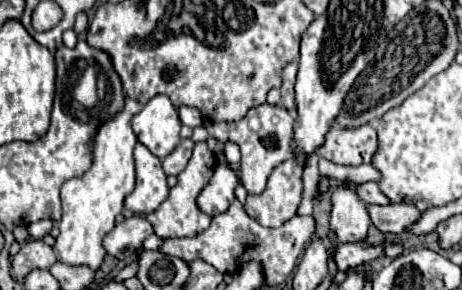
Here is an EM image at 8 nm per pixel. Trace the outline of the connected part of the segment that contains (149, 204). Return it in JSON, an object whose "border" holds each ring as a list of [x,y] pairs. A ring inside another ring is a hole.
{"border":[[[135,146],[135,170],[137,182],[133,192],[125,198],[125,208],[133,214],[153,212],[169,194],[167,176],[161,168],[161,160],[149,152],[147,146]]]}

